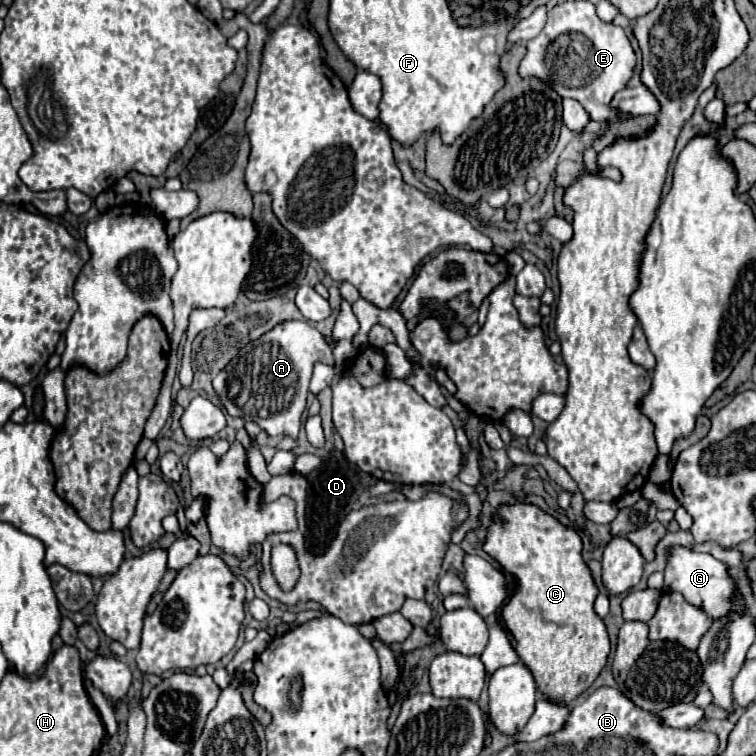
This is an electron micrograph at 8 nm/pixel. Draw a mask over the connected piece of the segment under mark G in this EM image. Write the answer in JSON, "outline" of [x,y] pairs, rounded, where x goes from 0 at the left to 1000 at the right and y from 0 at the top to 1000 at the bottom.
{"outline":[[[905,724],[889,726],[884,750],[878,755],[878,779],[899,782],[913,800],[929,806],[942,821],[960,816],[963,811],[976,811],[976,813],[989,811],[989,800],[984,790],[976,787],[976,774],[971,763],[966,763],[963,750],[939,734],[921,731],[915,726],[905,726]]]}

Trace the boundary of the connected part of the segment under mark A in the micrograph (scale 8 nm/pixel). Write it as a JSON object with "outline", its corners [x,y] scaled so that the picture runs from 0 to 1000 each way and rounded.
{"outline":[[[373,425],[339,451],[323,456],[317,467],[283,501],[283,515],[310,552],[341,560],[357,575],[384,575],[394,581],[397,552],[405,541],[405,520],[418,478],[442,483],[439,459],[407,425]]]}

